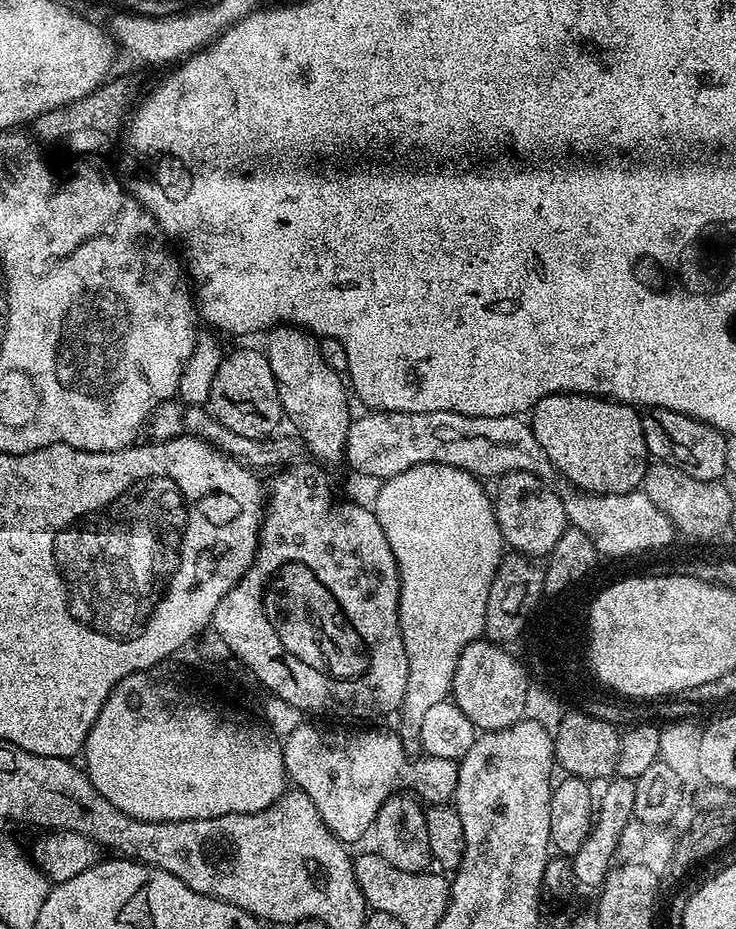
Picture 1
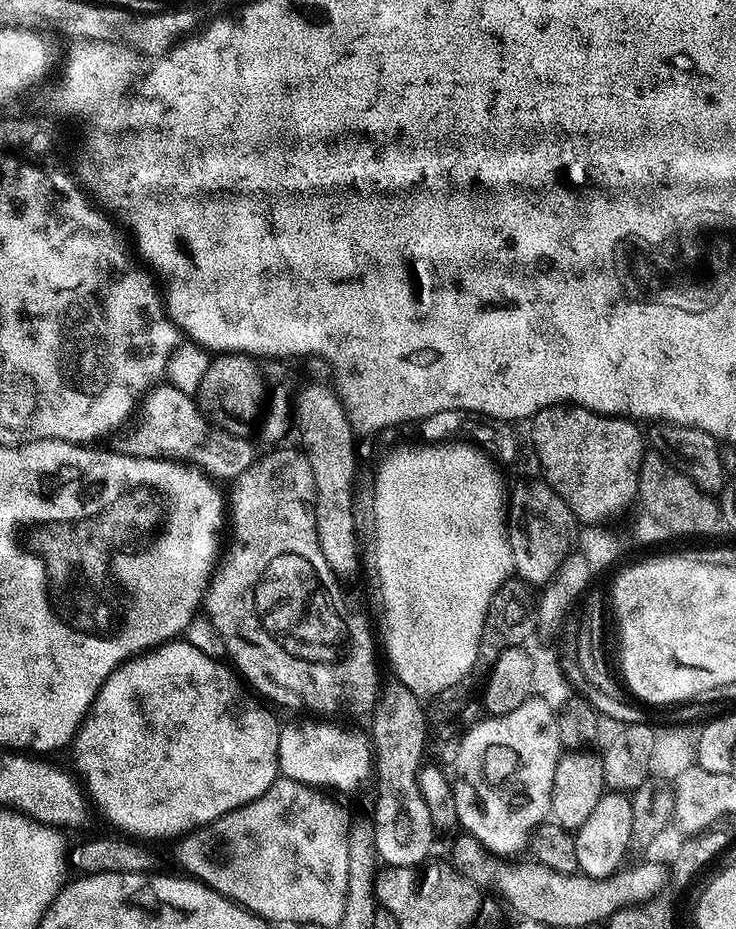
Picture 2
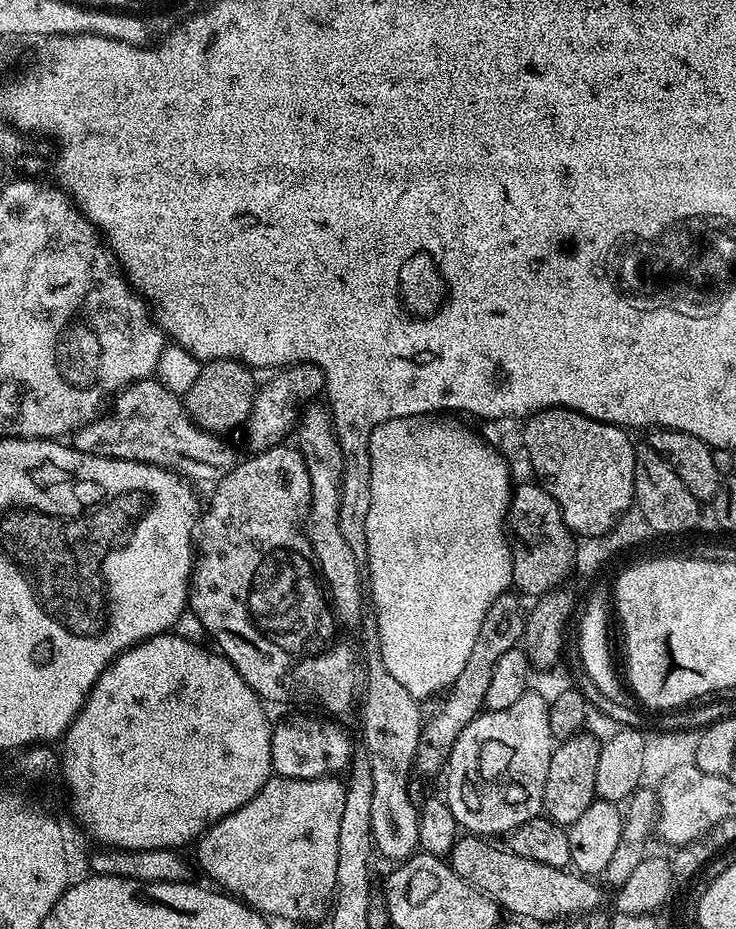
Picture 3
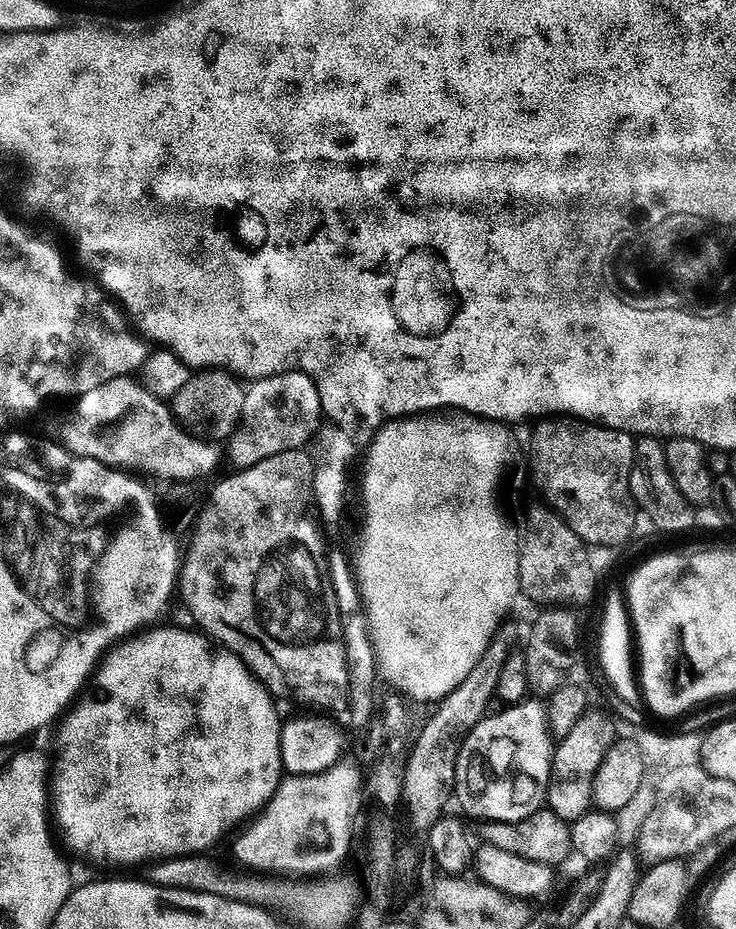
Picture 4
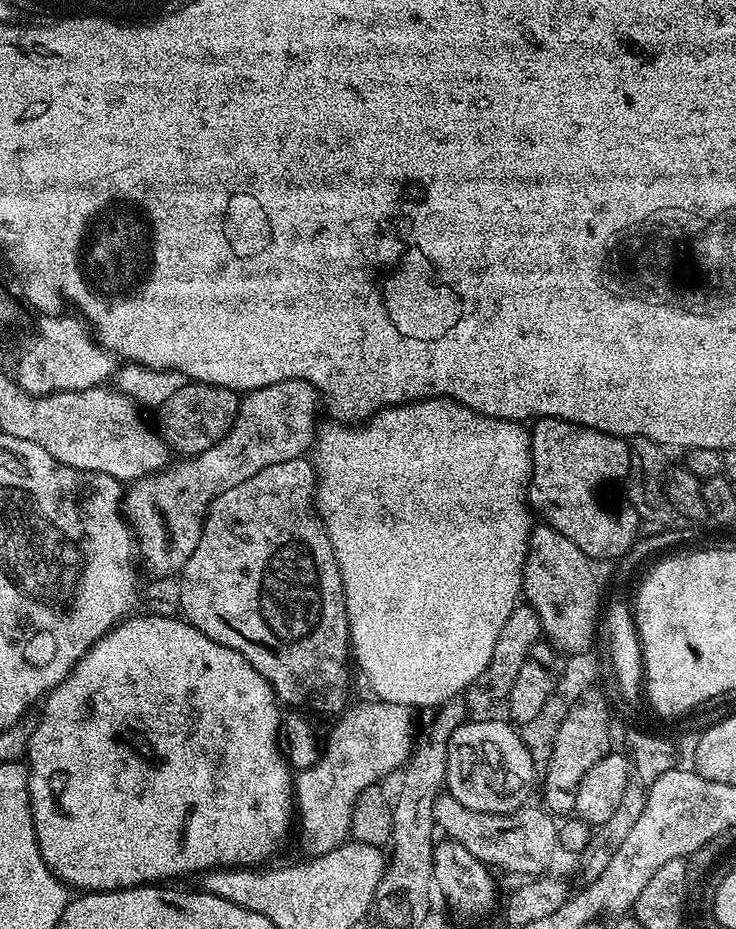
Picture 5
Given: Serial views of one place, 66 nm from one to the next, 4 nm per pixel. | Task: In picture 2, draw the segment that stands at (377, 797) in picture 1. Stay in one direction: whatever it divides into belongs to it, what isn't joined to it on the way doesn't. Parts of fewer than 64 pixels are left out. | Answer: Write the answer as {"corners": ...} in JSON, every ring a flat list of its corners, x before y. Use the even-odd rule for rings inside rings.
{"corners":[[308,718,290,724,284,724,279,736,279,773,288,780,297,781,315,788,330,786,340,792,352,792,358,789,374,772,374,748,367,733,346,730,336,722]]}

